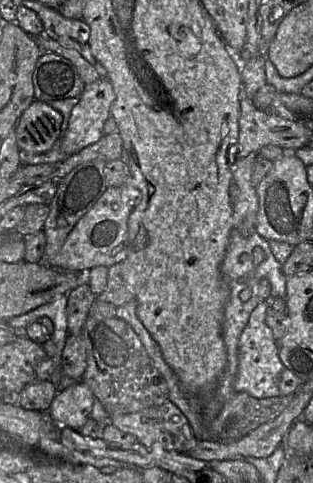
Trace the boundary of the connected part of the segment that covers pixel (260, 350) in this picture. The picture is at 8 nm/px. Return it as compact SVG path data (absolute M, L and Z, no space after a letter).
M268 299L259 303L252 311L238 341L238 369L234 379L234 391L246 392L258 399L281 395L278 380L281 372L285 369L273 332L265 322L269 302Z

